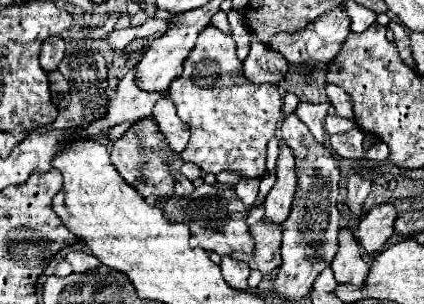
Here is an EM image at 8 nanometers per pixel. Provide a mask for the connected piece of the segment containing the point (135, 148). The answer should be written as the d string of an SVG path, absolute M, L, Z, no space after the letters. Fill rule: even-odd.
M141 118L139 122L131 124L131 128L113 144L111 162L121 174L121 178L129 186L133 186L141 196L155 196L155 198L173 196L173 186L175 186L175 176L171 174L173 170L189 178L191 182L197 180L197 176L201 176L199 166L181 162L179 154L173 154L173 150L169 150L169 144L165 142L165 134L161 134L153 118ZM165 158L173 158L173 160L167 162Z

